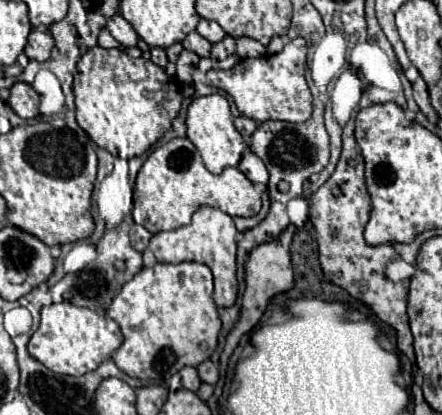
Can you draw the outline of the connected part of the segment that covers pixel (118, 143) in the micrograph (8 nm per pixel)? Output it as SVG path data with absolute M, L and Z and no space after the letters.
M89 49L75 69L73 93L79 127L113 157L131 159L143 155L167 131L173 129L183 103L183 87L151 59L133 57L121 49Z

